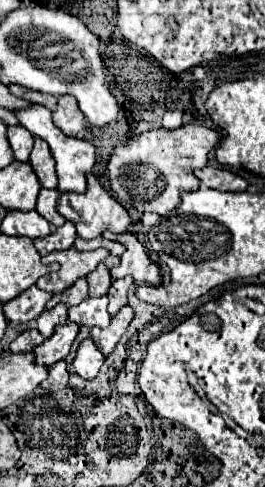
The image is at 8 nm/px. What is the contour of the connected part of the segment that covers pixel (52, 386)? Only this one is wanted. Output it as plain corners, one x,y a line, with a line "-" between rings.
61,360
57,364
53,364
49,368
49,378
41,382
41,388
45,390
63,390
67,386
67,380
69,380
69,372
67,372
67,364

